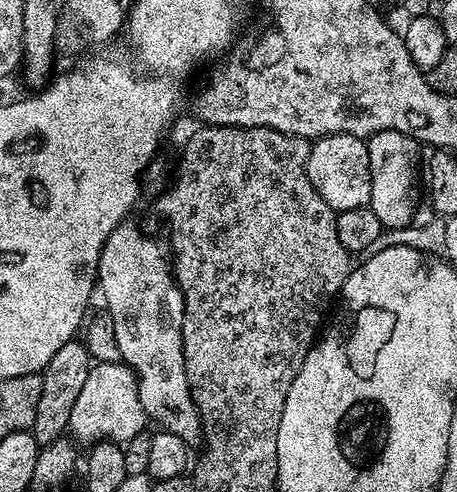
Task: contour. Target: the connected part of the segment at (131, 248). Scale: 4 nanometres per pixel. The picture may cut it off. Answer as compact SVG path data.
M118 228L110 232L102 248L98 271L98 290L99 293L100 290L104 293L104 298L108 301L108 310L112 313L110 322L116 335L116 349L120 351L121 359L136 373L142 408L147 412L149 419L153 423L161 422L159 425L163 429L178 436L178 440L182 440L189 448L199 447L204 441L204 425L188 387L184 341L180 327L184 323L184 293L177 286L169 259L166 254L164 259L159 244L143 238L136 230L124 229Z

